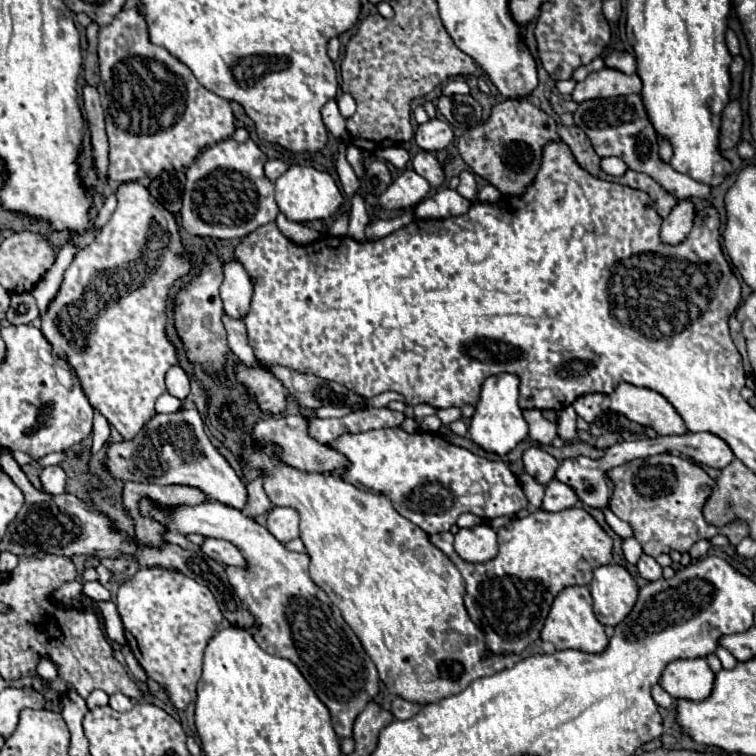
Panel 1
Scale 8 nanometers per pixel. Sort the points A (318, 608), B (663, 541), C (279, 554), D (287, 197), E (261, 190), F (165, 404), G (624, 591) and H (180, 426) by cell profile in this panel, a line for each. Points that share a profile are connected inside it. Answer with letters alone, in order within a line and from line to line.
A C
B
D
E
F
G
H

